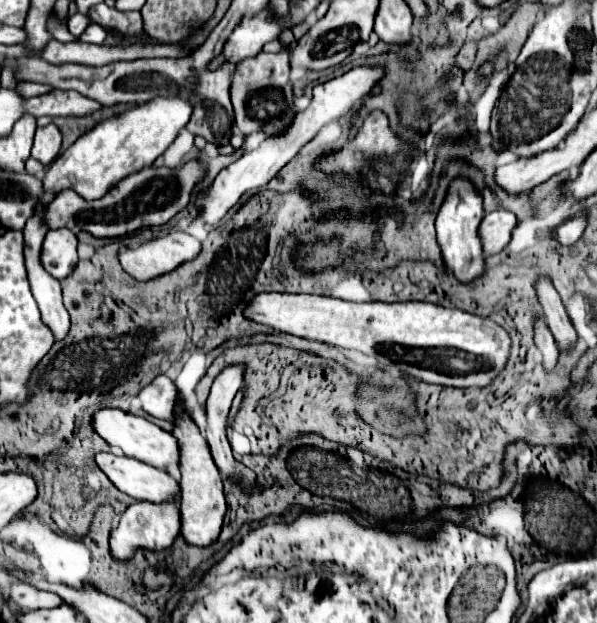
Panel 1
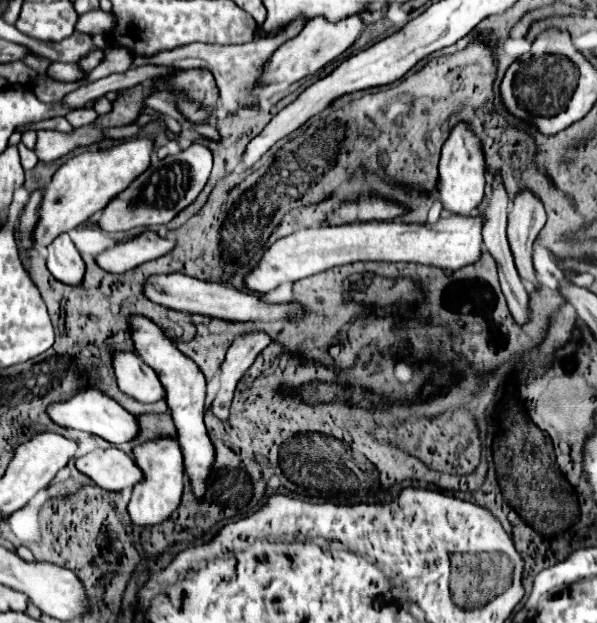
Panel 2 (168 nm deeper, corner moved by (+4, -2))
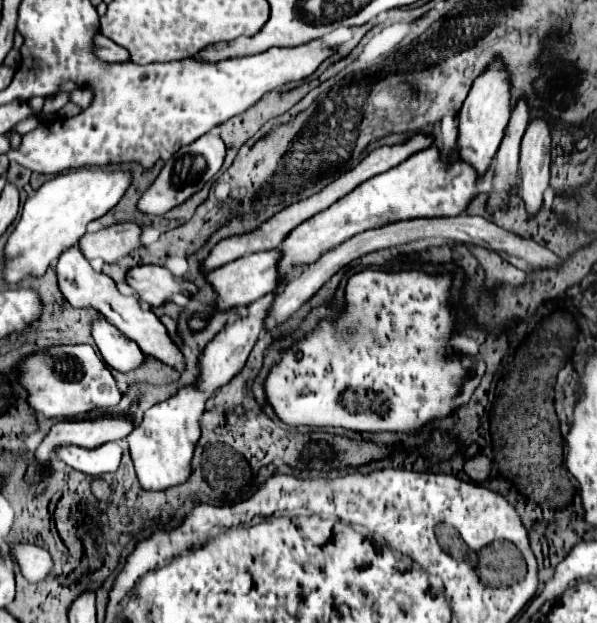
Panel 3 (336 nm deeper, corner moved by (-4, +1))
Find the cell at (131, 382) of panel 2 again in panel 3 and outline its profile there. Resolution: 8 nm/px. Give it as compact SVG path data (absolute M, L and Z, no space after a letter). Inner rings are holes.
M104 319L92 321L92 337L102 359L116 371L130 371L144 361L144 353Z

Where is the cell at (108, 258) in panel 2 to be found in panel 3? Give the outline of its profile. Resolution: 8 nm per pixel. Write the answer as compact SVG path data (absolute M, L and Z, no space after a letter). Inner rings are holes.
M116 223L94 233L86 233L78 247L88 261L100 257L106 263L114 263L140 247L140 233L142 229L136 223Z

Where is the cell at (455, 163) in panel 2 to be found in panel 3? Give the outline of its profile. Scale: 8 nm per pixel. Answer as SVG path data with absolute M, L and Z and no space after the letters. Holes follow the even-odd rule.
M494 59L482 73L480 77L472 83L472 89L462 105L460 111L460 137L458 137L458 153L464 161L468 161L470 165L476 167L478 173L486 173L498 147L500 141L504 137L504 129L508 125L510 119L510 75L506 71L506 67L502 65L500 59Z

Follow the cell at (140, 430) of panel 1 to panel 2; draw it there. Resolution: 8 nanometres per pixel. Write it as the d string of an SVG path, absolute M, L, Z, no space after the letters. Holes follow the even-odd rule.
M78 392L76 396L72 396L72 400L66 400L64 404L54 404L52 408L48 408L48 414L58 426L96 434L114 446L134 440L136 434L140 432L138 420L130 412L126 412L118 402L104 396L102 392Z

